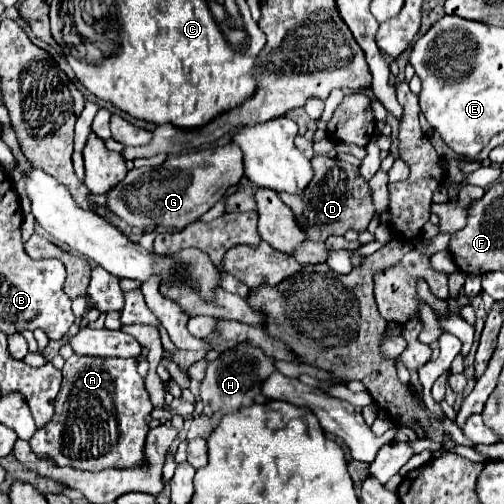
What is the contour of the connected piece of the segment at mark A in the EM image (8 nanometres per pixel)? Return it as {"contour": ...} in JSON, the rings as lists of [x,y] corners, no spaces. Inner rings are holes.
{"contour":[[[72,355],[62,367],[62,387],[54,401],[54,419],[44,429],[38,429],[30,439],[30,447],[38,457],[50,457],[60,467],[74,467],[80,471],[102,471],[108,467],[128,469],[144,459],[144,441],[148,433],[146,415],[152,413],[152,403],[144,387],[144,379],[136,371],[138,361],[120,357],[86,357]]]}

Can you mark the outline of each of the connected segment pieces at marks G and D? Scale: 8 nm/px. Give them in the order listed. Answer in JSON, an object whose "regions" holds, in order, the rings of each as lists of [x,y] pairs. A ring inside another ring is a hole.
{"regions":[[[[236,143],[206,149],[202,153],[190,153],[180,157],[168,157],[160,167],[132,169],[108,193],[108,209],[124,219],[132,227],[186,227],[196,223],[224,193],[236,185],[244,175],[242,151]]],[[[314,155],[312,167],[314,167],[314,179],[302,195],[290,195],[290,193],[280,195],[280,199],[294,211],[296,221],[306,231],[308,239],[324,241],[330,235],[344,235],[350,229],[366,231],[374,215],[374,203],[372,203],[372,189],[360,175],[358,167],[350,163],[340,163],[328,155]]]]}

